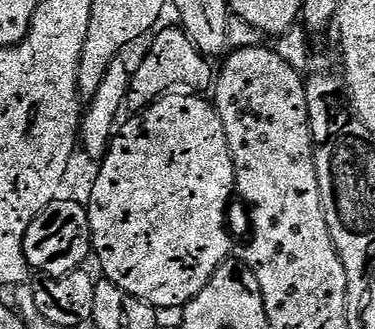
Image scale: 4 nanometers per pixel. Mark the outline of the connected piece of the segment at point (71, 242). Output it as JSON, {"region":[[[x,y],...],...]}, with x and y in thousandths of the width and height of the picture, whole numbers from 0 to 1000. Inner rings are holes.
{"region":[[[157,596],[93,669],[83,669],[83,693],[72,693],[72,717],[61,736],[67,784],[77,793],[80,824],[112,821],[112,836],[144,845],[179,839],[189,827],[219,818],[227,793],[248,772],[248,708],[237,678],[237,644],[224,623],[192,614],[176,596]]]}

